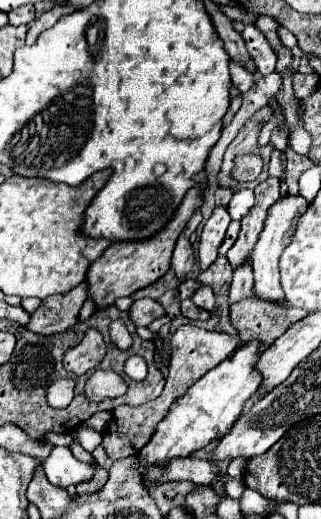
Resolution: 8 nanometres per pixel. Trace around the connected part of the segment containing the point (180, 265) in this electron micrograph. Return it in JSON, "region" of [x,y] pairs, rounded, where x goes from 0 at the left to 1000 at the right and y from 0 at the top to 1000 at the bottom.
{"region":[[[611,407],[611,414],[579,430],[567,453],[555,457],[555,468],[548,468],[548,480],[542,480],[542,495],[536,495],[536,518],[548,522],[555,538],[573,538],[604,514],[611,491],[604,491],[604,476],[592,468],[592,453],[617,441],[623,426],[629,426],[629,414]]]}

